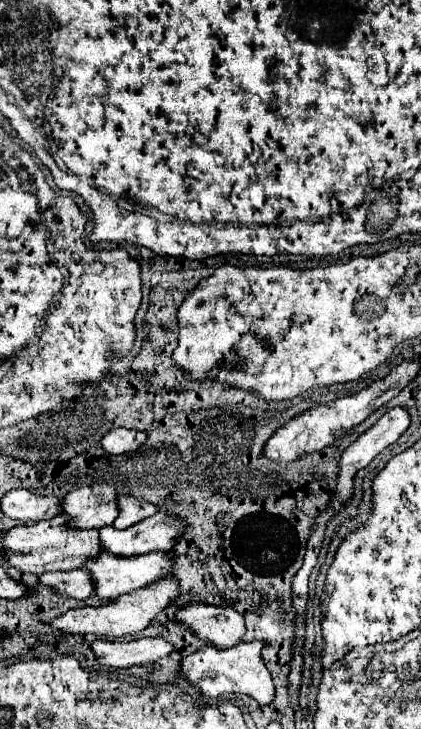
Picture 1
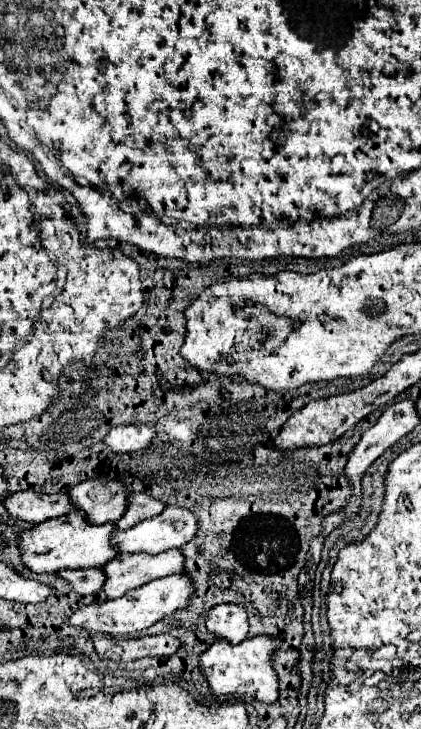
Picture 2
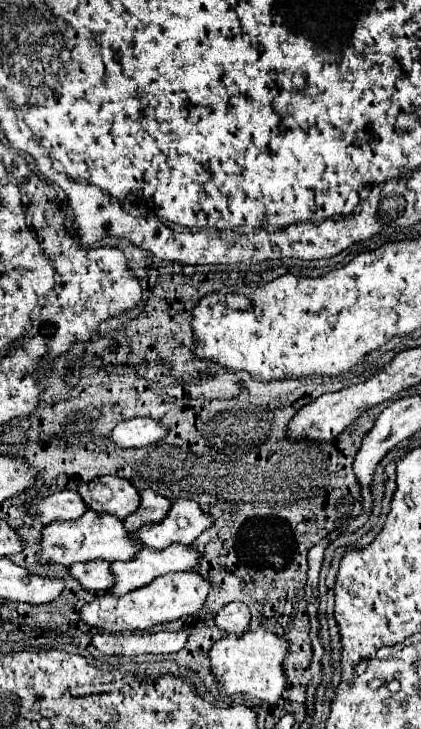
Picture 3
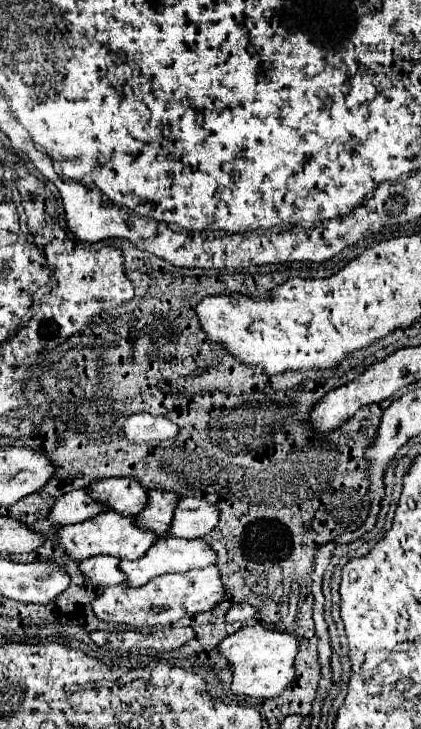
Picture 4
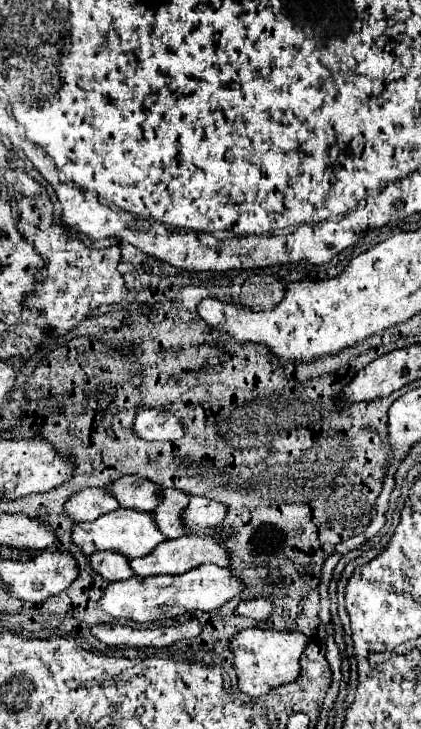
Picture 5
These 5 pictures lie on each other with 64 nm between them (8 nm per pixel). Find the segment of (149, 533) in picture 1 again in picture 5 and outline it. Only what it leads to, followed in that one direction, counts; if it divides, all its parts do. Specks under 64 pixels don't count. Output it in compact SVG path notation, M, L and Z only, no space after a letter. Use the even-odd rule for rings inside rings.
M192 496L182 512L184 528L200 536L210 536L212 528L224 520L224 512L226 512L224 504L202 496Z

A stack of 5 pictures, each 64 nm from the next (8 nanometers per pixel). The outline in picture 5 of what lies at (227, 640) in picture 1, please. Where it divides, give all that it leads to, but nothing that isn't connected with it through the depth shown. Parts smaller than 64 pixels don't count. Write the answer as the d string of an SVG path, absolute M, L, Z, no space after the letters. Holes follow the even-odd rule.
M256 598L256 600L246 600L240 602L234 610L236 616L248 616L252 620L266 620L272 614L272 604L266 598Z

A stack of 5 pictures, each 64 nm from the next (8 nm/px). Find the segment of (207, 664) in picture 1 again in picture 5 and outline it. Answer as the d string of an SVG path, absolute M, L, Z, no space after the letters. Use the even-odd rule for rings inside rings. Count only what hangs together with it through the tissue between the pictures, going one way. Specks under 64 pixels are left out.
M246 628L236 632L228 648L236 658L238 690L242 694L256 698L284 684L294 682L300 674L298 658L306 648L306 644L308 644L308 638L300 632L276 632L276 630L262 630L262 628Z

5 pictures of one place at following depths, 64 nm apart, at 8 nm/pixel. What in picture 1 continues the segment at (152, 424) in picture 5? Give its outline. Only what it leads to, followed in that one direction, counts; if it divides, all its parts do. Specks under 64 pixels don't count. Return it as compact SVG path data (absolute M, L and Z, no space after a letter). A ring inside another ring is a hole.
M116 428L116 430L110 430L110 432L100 440L100 446L102 446L108 454L124 454L124 452L136 450L144 440L146 440L146 434L144 434L144 432L126 430L126 428Z

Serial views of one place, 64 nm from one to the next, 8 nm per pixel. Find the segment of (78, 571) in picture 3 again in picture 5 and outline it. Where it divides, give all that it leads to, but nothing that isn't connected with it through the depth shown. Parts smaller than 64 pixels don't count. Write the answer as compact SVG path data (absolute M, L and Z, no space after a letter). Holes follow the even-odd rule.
M96 552L90 556L92 570L102 576L106 582L118 582L132 578L132 570L128 568L128 560L116 552Z

